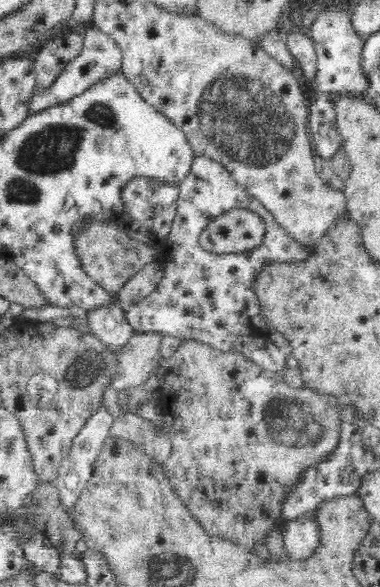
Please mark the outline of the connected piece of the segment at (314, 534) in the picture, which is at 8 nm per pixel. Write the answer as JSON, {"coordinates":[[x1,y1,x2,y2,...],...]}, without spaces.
{"coordinates":[[303,514,301,517,283,522,282,528,284,549,297,559,306,559,312,555,313,549,318,546,318,524,314,523,314,515]]}

